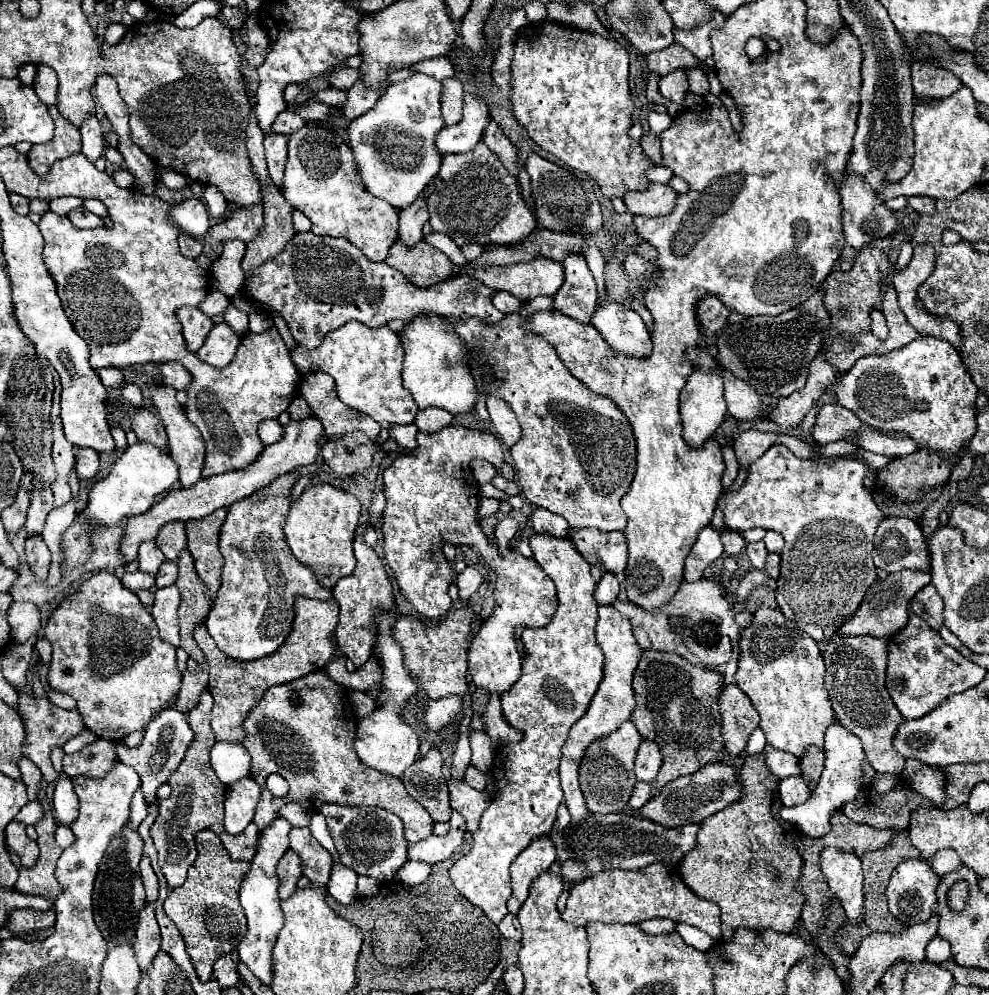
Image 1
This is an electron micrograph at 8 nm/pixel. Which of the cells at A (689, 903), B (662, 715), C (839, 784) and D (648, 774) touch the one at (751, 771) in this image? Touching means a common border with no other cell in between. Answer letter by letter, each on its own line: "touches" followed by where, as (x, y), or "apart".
A: touches (702, 898)
B: apart
C: touches (787, 821)
D: apart

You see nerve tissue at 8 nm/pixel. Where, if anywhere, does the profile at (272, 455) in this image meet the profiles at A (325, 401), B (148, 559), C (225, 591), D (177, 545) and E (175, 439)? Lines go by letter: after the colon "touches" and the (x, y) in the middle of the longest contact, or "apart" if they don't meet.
A: touches (319, 420)
B: touches (141, 543)
C: touches (260, 488)
D: touches (165, 524)
E: touches (189, 486)

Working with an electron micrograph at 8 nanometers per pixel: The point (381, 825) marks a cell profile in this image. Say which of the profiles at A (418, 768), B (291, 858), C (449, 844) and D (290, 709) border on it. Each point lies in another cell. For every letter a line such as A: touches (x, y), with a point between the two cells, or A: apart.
A: apart
B: apart
C: touches (407, 852)
D: touches (375, 806)

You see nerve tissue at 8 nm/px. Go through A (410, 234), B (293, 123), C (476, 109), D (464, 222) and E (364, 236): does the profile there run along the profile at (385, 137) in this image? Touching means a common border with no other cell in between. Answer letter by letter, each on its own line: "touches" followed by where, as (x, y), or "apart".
A: touches (412, 202)
B: apart
C: touches (435, 142)
D: touches (439, 167)
E: touches (365, 185)

